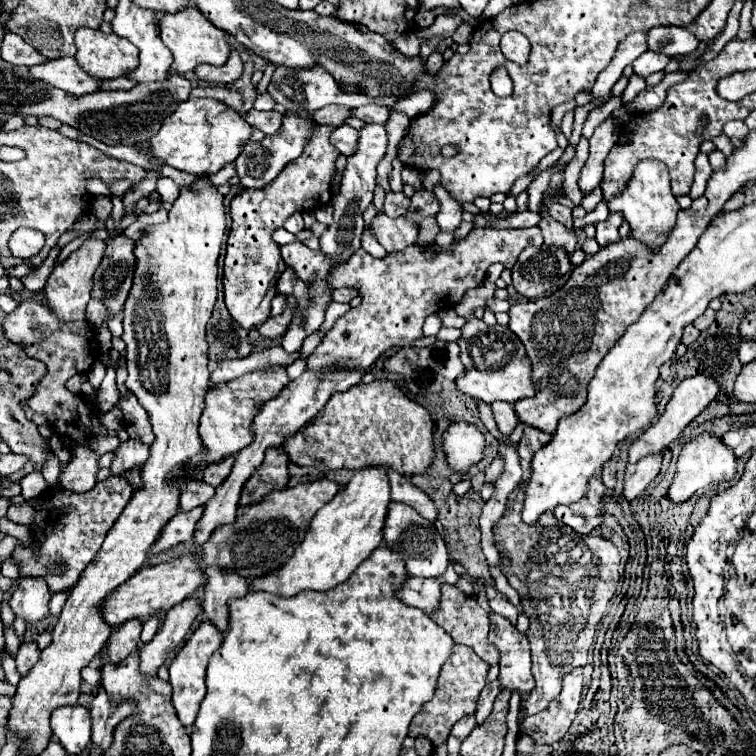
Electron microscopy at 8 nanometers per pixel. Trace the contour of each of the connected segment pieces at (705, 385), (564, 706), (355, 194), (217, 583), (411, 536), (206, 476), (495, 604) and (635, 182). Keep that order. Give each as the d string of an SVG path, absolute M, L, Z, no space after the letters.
M693 376L693 378L683 380L683 382L675 388L675 392L673 392L671 400L667 402L667 408L665 408L665 412L659 416L659 420L657 420L655 424L651 424L651 426L629 446L629 462L635 464L635 462L639 462L643 456L647 456L647 454L663 452L673 440L679 438L679 434L693 422L693 418L697 418L697 416L715 400L717 394L719 394L719 384L717 384L713 378L709 378L709 376Z
M575 668L573 672L563 676L563 688L559 696L551 700L549 708L535 716L527 716L525 720L521 720L519 732L529 734L535 744L559 742L577 716L581 690L583 690L581 668Z
M365 124L359 130L359 140L357 140L357 150L355 154L347 156L347 164L343 170L343 180L339 192L333 196L333 208L335 208L335 222L327 228L327 232L319 238L321 250L339 264L339 260L347 260L355 248L361 246L361 232L365 228L363 224L363 210L371 204L373 200L373 190L375 190L375 168L379 160L385 156L387 150L387 134L381 124Z
M207 568L203 612L221 634L225 634L229 628L229 600L243 598L247 592L247 582L239 574L219 572L219 568Z
M399 502L389 504L385 528L383 528L383 540L387 542L385 546L389 550L399 552L403 556L405 568L413 576L441 576L449 564L447 548L439 530L429 520L419 516L419 512L407 508L407 504L399 504Z
M227 456L223 458L221 462L215 462L215 464L209 464L205 470L203 470L203 480L211 486L219 486L231 472L231 466L233 466L233 460L235 456Z
M487 586L487 600L489 600L489 606L495 614L501 614L505 616L513 626L517 624L517 610L515 606L493 586Z
M643 160L643 162L639 162L639 166L635 166L633 178L629 180L623 194L617 196L615 200L611 200L609 210L611 212L621 212L621 216L629 222L631 238L639 240L649 250L657 252L661 248L661 244L667 240L671 228L675 226L677 212L681 210L675 196L671 194L667 166L663 162L659 162L659 160Z

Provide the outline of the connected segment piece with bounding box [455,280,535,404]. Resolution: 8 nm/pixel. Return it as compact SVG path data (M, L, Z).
M485 280L477 288L471 288L465 292L463 300L455 304L455 312L465 318L465 326L461 328L461 338L457 344L461 346L461 362L465 366L465 374L459 376L457 380L457 390L471 396L477 402L495 402L495 400L505 400L505 402L517 402L519 398L527 398L535 394L533 382L531 382L531 362L527 360L525 348L521 340L501 324L487 326L483 320L475 316L475 308L483 308L487 300L495 292L495 284Z

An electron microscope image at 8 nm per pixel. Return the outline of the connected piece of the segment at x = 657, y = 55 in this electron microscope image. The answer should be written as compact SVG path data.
M647 50L643 56L639 56L633 62L633 70L635 70L635 74L647 78L649 74L663 70L669 64L669 60L671 60L671 56L665 56L663 52L651 52L651 50Z

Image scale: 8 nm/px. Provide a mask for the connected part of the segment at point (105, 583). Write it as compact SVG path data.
M205 174L191 188L181 188L165 224L147 228L137 240L137 264L133 288L123 308L121 338L127 344L127 386L149 412L155 442L151 444L151 458L141 470L141 488L133 492L129 504L107 532L101 550L85 568L79 584L69 592L51 632L53 642L41 652L39 662L17 686L7 730L17 732L23 742L21 748L27 748L31 754L43 752L51 740L51 712L59 706L77 704L81 694L80 672L109 640L111 626L103 618L105 598L143 566L161 528L179 510L179 494L187 478L181 476L167 482L167 474L173 474L177 468L183 470L187 460L207 452L199 436L199 418L205 408L205 394L209 392L205 326L217 300L217 258L225 234L225 220L223 194Z

